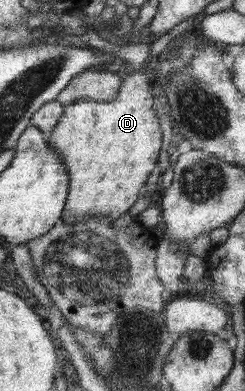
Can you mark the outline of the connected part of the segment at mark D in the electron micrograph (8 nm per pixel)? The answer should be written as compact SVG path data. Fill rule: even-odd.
M142 72L126 75L120 80L117 95L108 102L80 99L66 105L57 125L45 138L62 158L69 181L61 217L64 224L74 226L85 216L103 216L109 220L120 218L140 198L144 189L143 180L147 180L149 172L155 168L157 154L161 150L161 130L153 112L153 96L147 76L143 76Z

